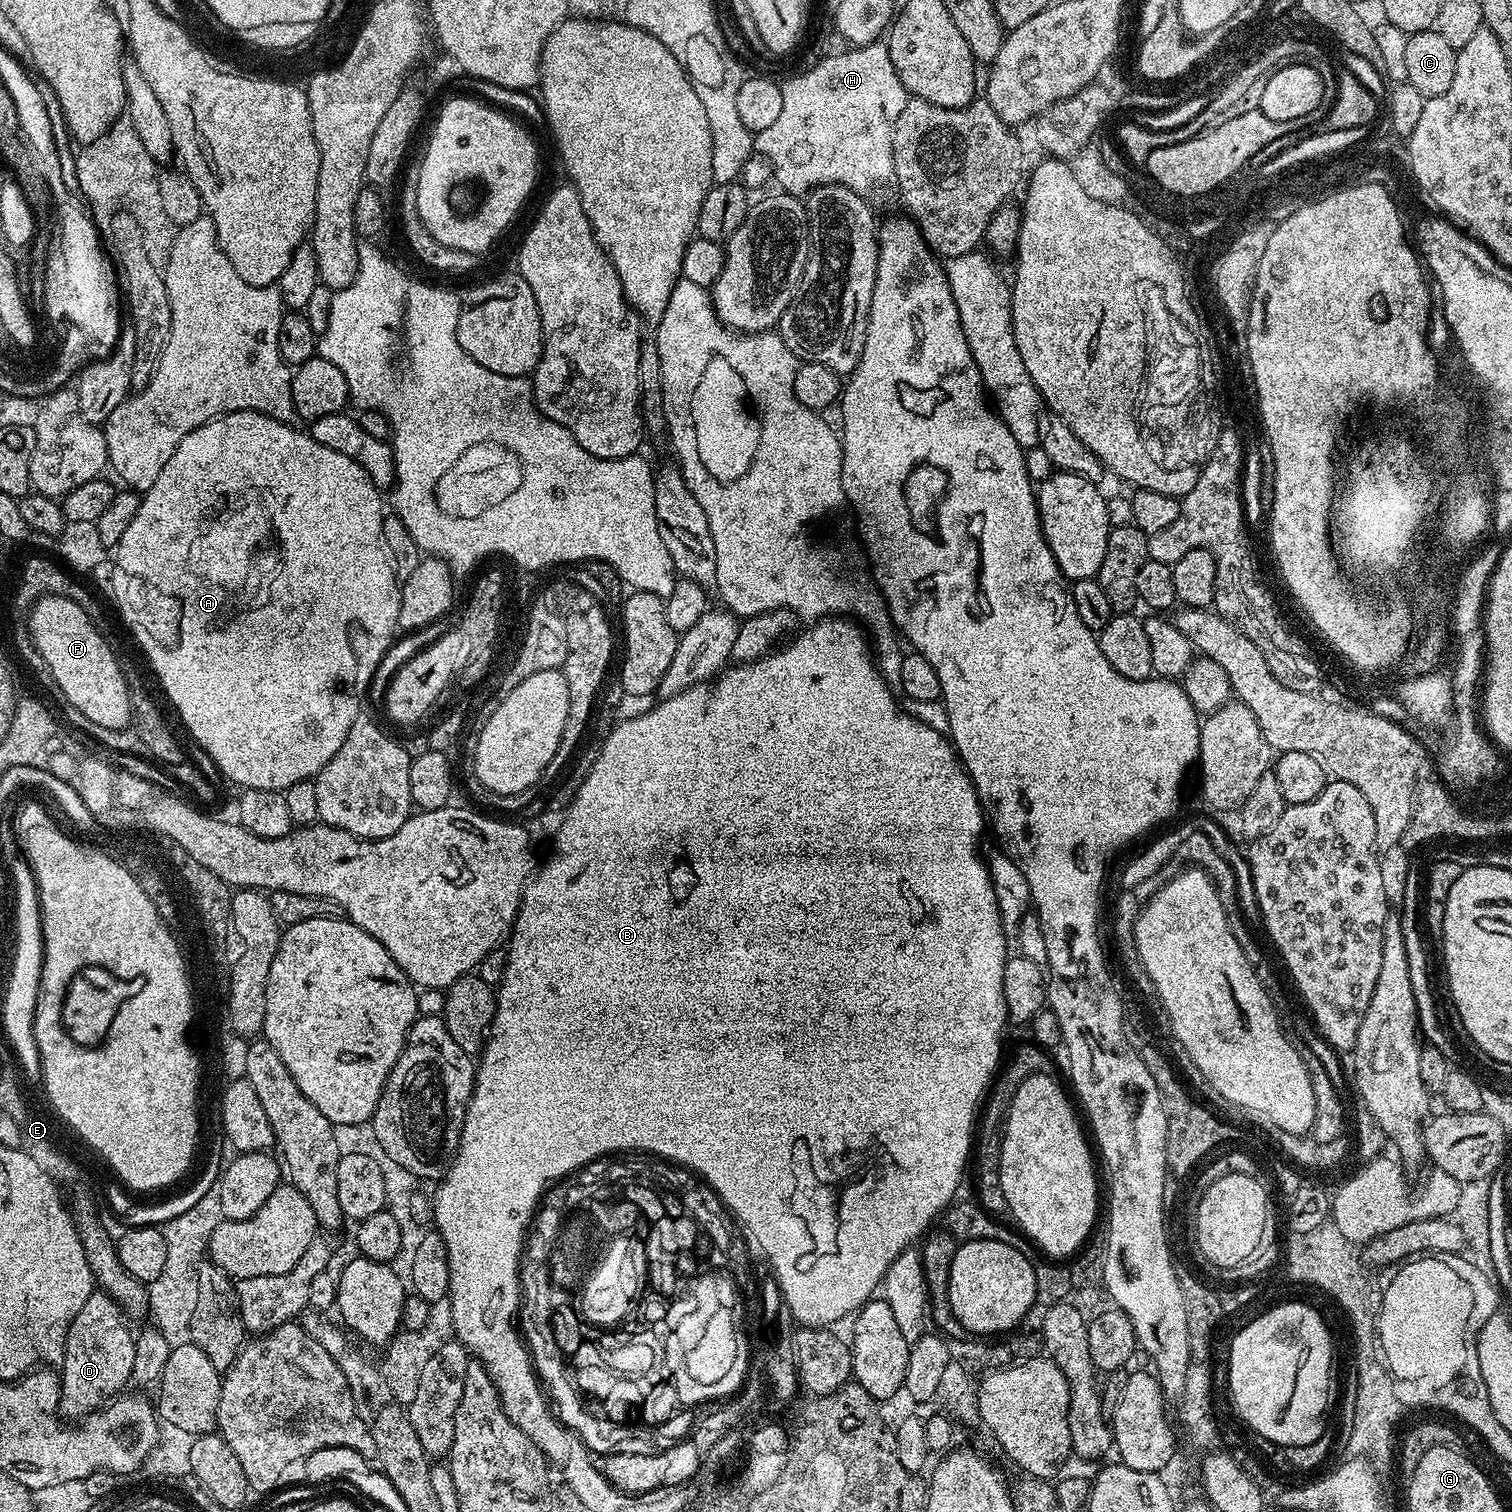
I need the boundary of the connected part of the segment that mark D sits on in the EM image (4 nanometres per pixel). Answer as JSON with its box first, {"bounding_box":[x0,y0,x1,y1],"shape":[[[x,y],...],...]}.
{"bounding_box":[58,1290,136,1418],"shape":[[[93,1290],[82,1310],[74,1314],[64,1339],[64,1358],[58,1368],[60,1377],[60,1416],[83,1418],[112,1403],[132,1380],[136,1336],[128,1329],[124,1309],[99,1290]]]}

